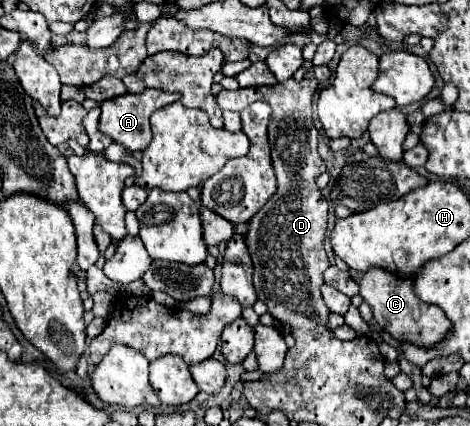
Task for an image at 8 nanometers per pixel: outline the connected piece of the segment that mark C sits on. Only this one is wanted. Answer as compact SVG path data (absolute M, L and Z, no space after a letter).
M370 267L366 275L354 275L354 271L348 273L360 285L360 297L372 307L378 325L384 331L388 331L394 339L408 339L418 345L430 347L442 341L444 335L448 333L450 329L448 317L436 305L424 303L416 297L416 293L412 291L412 279L398 279L396 275L390 275L390 271L382 271L382 267Z

